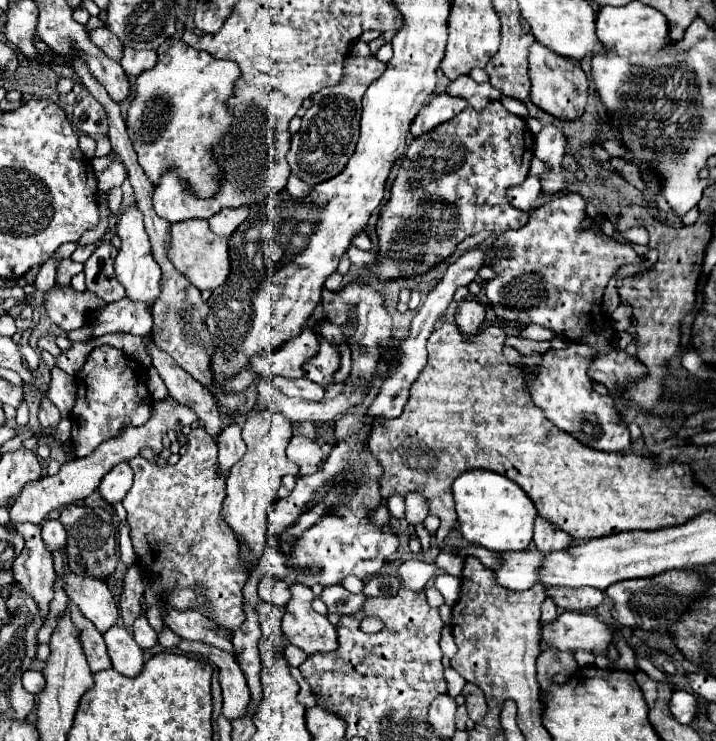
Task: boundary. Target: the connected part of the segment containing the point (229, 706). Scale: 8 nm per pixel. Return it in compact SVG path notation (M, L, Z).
M181 640L178 644L180 650L205 656L213 666L219 668L219 682L223 690L223 714L229 720L239 718L249 702L249 688L245 682L245 676L241 668L235 662L235 656L231 652L225 652L221 648L215 648L207 642L191 642Z

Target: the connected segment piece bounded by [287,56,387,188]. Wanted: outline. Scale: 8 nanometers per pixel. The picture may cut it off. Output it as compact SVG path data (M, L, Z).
M349 56L343 62L341 82L319 90L311 98L313 104L301 118L301 130L291 136L291 148L287 152L291 172L301 176L303 182L307 182L311 188L327 178L333 178L347 164L347 158L355 150L355 136L359 134L361 98L369 88L369 82L379 78L385 70L385 62L379 62L375 56Z

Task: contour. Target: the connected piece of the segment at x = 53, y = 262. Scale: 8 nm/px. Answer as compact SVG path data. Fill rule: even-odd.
M71 242L71 244L63 244L63 246L49 258L49 262L41 266L41 270L39 270L37 278L35 278L35 288L37 288L37 292L47 294L47 292L55 286L55 274L57 274L59 262L65 260L65 256L71 256L75 248L77 248L77 244L73 244L73 242Z

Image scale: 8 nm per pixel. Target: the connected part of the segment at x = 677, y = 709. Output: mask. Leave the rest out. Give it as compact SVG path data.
M675 690L669 702L671 714L681 722L681 724L691 724L697 718L699 712L699 702L691 692L685 690Z

